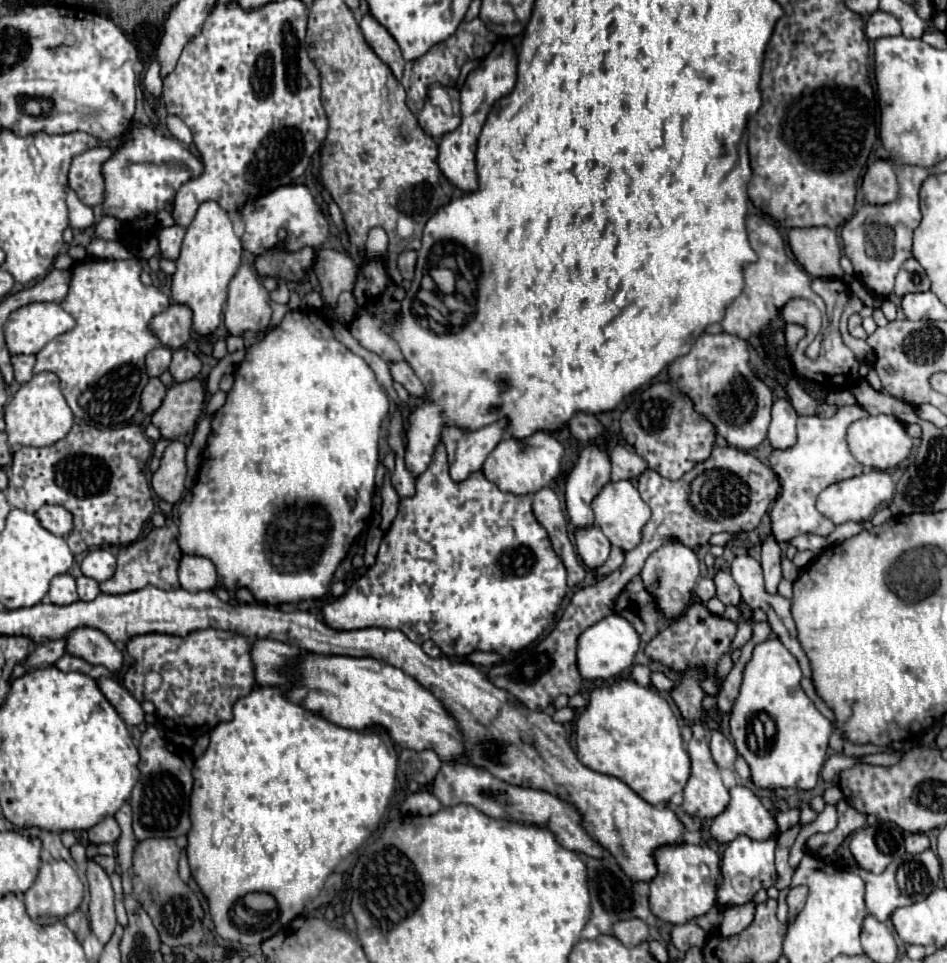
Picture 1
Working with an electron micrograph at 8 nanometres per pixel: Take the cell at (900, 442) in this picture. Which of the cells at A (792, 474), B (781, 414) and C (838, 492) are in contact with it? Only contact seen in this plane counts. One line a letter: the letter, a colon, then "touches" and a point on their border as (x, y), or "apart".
A: touches (848, 444)
B: apart
C: touches (879, 469)

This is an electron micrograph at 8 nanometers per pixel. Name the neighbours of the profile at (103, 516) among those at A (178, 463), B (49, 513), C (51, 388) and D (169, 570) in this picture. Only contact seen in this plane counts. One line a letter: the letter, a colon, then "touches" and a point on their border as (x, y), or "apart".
A: touches (151, 488)
B: touches (62, 507)
C: touches (51, 443)
D: touches (130, 543)

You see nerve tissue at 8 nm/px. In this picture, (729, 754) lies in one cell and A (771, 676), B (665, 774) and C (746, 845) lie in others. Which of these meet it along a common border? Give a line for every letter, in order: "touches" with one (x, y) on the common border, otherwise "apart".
A: touches (733, 744)
B: apart
C: apart

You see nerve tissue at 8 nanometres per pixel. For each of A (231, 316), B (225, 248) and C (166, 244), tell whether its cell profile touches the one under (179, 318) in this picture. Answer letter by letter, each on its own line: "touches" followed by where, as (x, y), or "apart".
A: apart
B: touches (190, 311)
C: apart

